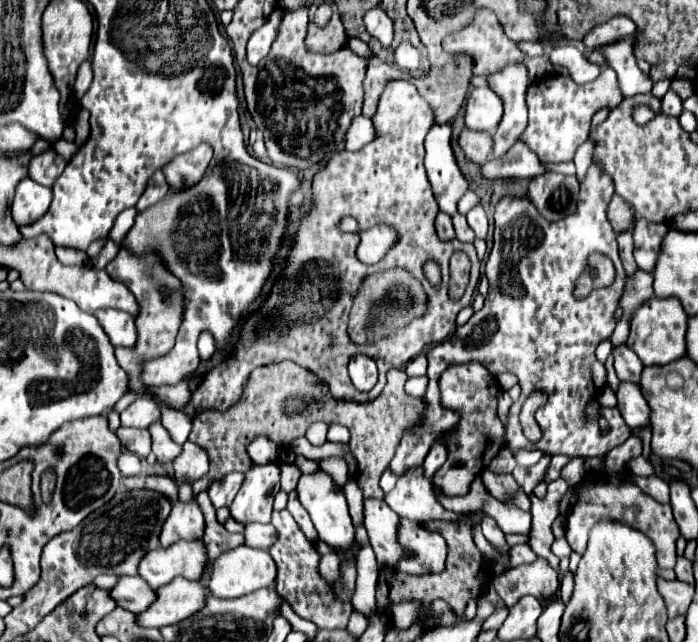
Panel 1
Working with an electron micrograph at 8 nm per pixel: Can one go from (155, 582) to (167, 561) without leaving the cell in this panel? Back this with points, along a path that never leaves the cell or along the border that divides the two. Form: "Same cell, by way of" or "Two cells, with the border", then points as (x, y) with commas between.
Same cell, by way of (162, 577)

